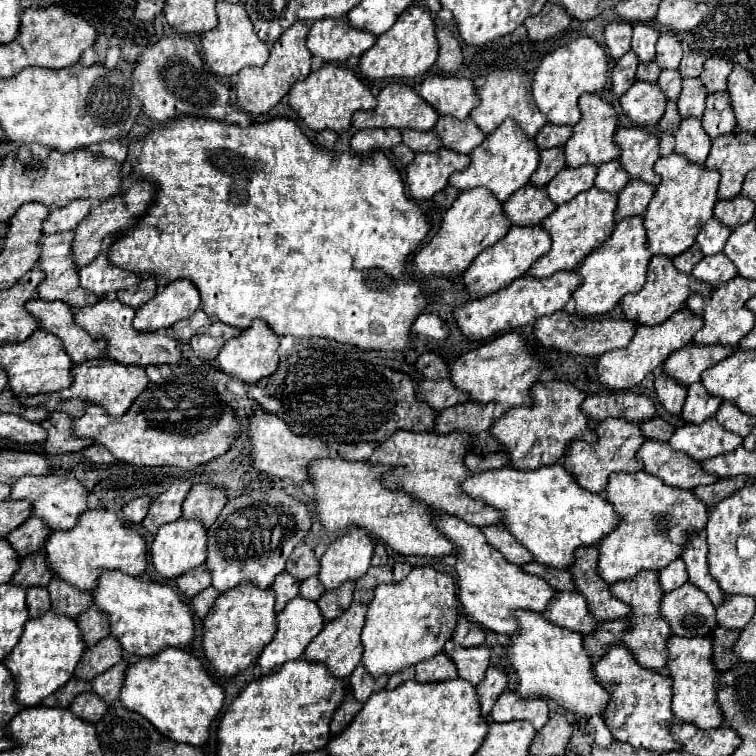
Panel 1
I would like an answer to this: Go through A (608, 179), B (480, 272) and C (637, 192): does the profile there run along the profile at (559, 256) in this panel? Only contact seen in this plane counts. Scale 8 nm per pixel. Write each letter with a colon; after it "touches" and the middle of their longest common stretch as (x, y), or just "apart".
A: touches (605, 190)
B: touches (547, 251)
C: touches (616, 208)

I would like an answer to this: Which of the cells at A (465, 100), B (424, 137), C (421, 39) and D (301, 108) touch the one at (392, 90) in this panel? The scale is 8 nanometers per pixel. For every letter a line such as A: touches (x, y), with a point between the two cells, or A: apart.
A: touches (428, 102)
B: touches (417, 130)
C: touches (396, 80)
D: touches (364, 110)

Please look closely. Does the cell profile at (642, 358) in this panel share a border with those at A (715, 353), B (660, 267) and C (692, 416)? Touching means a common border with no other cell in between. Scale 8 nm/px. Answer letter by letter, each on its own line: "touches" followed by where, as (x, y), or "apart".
A: touches (673, 352)
B: touches (663, 321)
C: apart

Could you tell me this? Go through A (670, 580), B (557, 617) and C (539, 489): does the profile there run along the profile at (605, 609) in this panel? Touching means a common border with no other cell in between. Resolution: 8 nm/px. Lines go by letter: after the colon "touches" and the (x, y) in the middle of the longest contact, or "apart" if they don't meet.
A: apart
B: touches (588, 605)
C: touches (578, 548)

